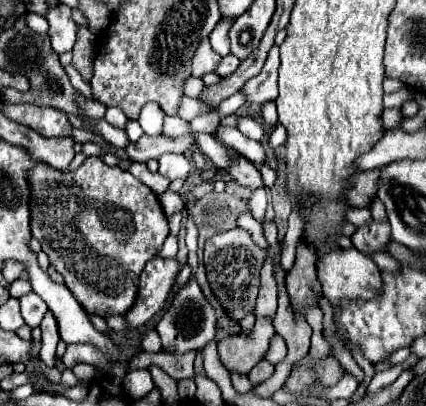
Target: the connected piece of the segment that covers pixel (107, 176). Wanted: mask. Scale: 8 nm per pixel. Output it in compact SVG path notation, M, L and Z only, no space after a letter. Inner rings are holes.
M85 158L85 162L75 170L75 172L59 172L53 170L47 164L37 164L31 172L29 172L29 182L31 182L31 232L33 236L41 242L43 252L49 256L51 266L63 274L65 278L65 286L71 290L71 294L77 298L77 302L89 312L89 314L97 314L101 318L107 316L123 316L127 314L127 310L133 306L133 296L137 294L137 286L139 286L139 274L143 272L143 266L147 264L147 260L151 260L159 248L163 246L165 238L169 236L169 226L167 226L167 216L161 208L161 202L157 198L157 194L153 194L153 190L149 190L145 184L141 184L133 174L129 174L127 170L121 168L111 168L107 166L101 158Z

